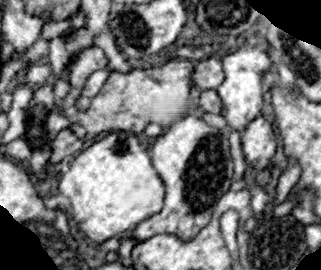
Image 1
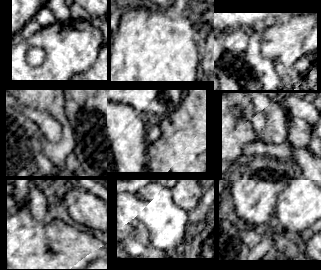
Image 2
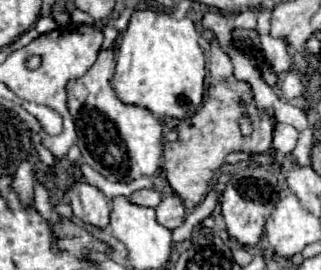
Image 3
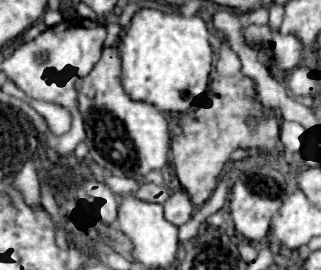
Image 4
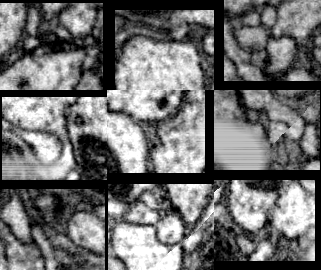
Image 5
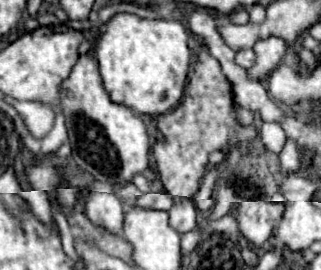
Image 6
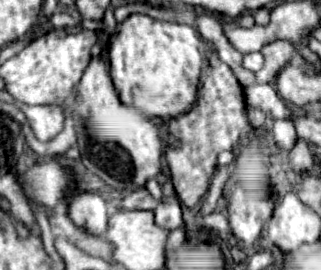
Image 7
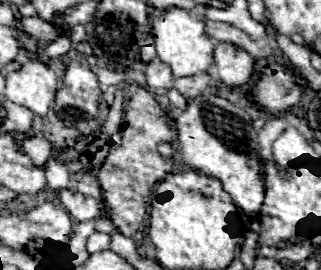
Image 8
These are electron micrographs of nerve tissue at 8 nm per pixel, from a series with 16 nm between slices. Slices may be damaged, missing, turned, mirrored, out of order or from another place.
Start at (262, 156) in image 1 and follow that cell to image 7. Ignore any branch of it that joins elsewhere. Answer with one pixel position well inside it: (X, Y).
(88, 211)

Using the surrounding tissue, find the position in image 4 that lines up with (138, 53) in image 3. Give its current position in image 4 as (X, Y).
(142, 50)

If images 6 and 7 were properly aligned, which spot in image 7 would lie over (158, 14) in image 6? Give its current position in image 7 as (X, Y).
(170, 16)

